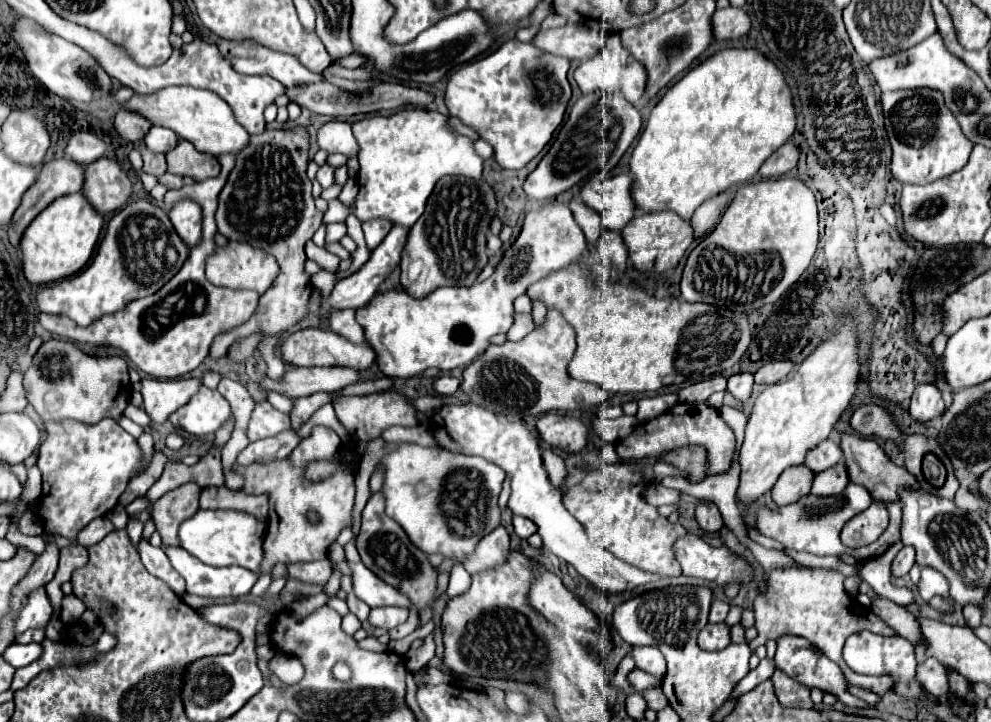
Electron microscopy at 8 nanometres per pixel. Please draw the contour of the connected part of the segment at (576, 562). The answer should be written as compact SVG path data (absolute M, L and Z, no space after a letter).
M461 404L461 406L445 406L441 412L445 420L445 428L449 438L455 444L455 450L469 456L483 456L485 460L497 464L511 476L511 498L509 508L513 514L525 516L535 522L537 534L545 542L543 546L553 552L557 558L571 564L583 578L587 578L595 588L603 594L621 594L633 590L633 586L647 584L653 580L661 580L659 574L643 572L619 558L615 558L607 548L597 546L587 540L581 524L567 512L561 502L561 494L555 486L551 486L547 472L541 460L541 448L537 438L521 422L507 422L497 414L477 406L477 404Z

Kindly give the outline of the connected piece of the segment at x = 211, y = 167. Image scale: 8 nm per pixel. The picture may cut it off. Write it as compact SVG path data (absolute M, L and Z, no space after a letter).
M179 140L179 144L167 152L167 170L171 174L189 176L195 182L215 178L221 172L221 164L215 156L195 150L191 142Z

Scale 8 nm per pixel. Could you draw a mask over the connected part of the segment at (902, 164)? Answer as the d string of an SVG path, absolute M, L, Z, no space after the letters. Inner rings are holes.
M929 88L887 92L881 94L881 108L885 116L885 130L893 150L891 176L901 184L929 184L961 170L967 164L973 142L965 140L961 128L957 128L957 120L949 112L949 108L945 108L941 92ZM929 130L931 140L925 146L911 146L915 138L925 138Z

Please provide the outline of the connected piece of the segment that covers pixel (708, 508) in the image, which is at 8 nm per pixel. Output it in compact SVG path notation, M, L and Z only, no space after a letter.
M713 502L699 504L695 516L697 516L699 526L701 526L705 532L719 532L719 530L723 528L721 512L719 512L719 508L717 508Z

